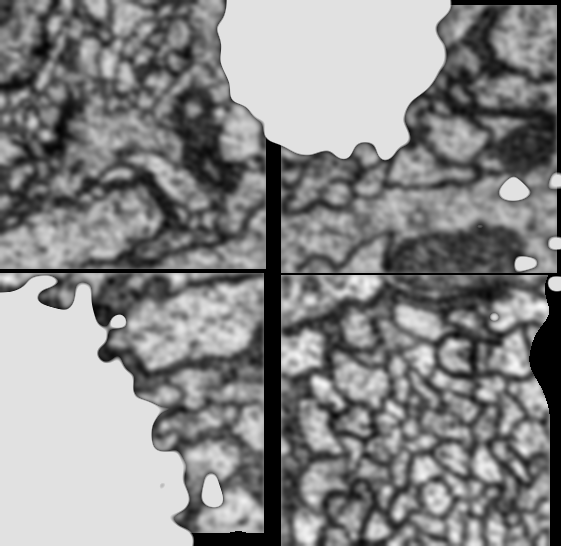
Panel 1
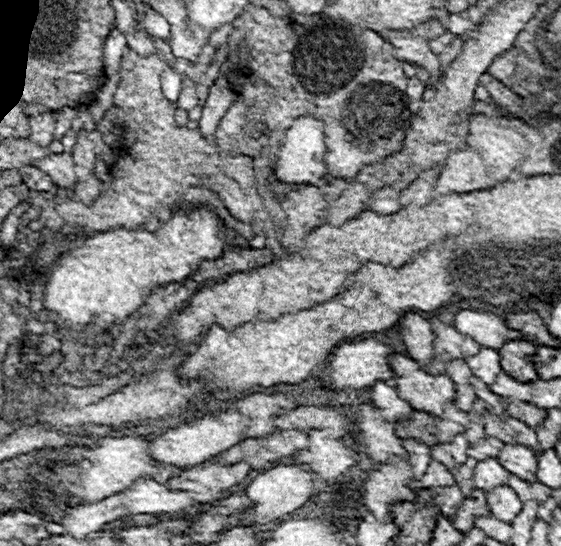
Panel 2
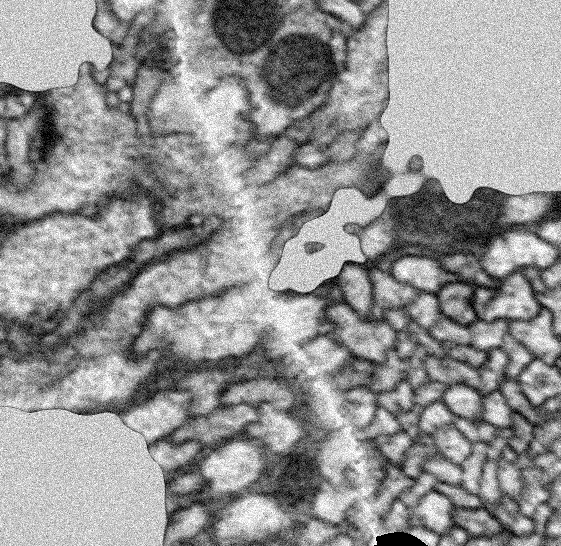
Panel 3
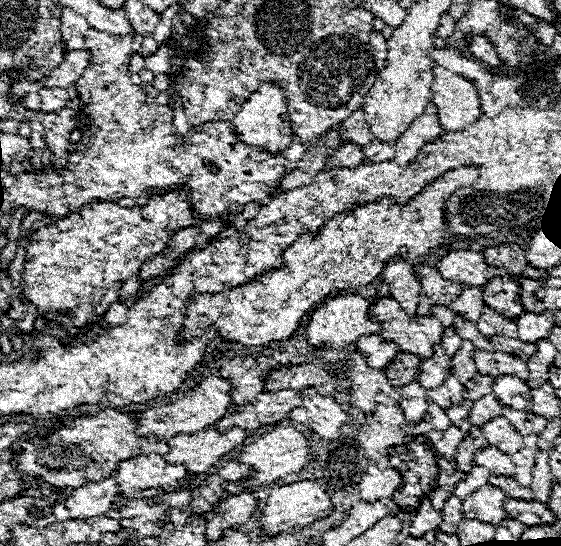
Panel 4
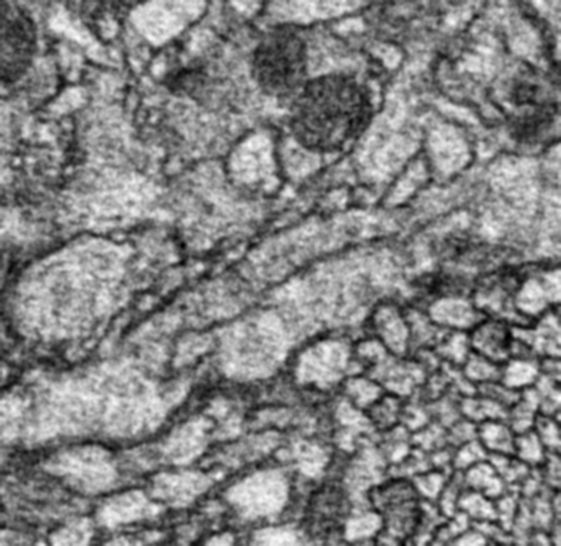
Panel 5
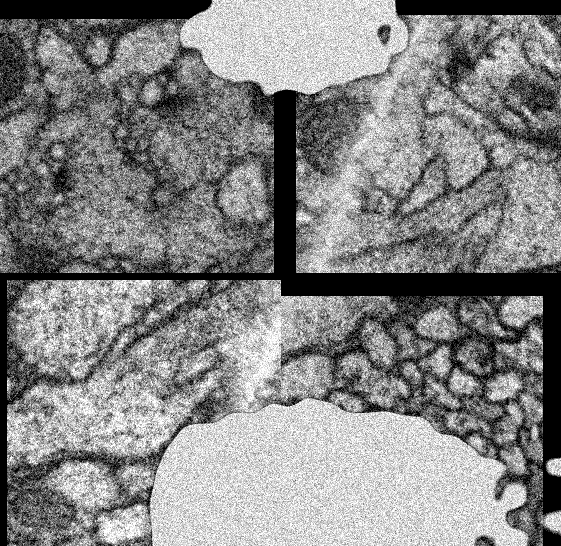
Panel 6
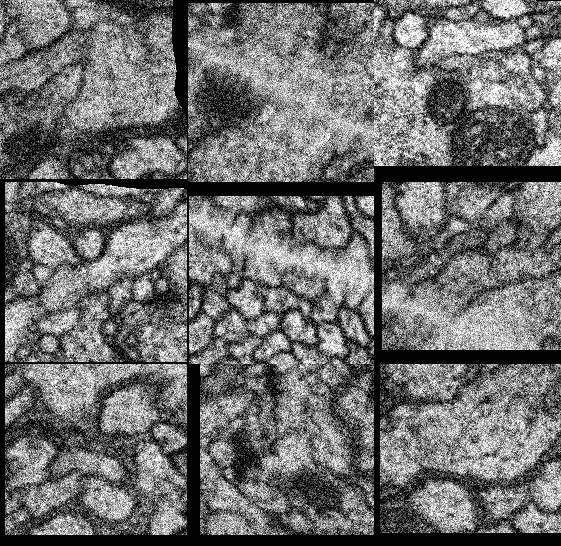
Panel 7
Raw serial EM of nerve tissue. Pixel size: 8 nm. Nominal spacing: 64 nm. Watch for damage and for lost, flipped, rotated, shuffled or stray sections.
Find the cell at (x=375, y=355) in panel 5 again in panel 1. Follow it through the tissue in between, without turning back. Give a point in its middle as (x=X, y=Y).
(x=359, y=384)

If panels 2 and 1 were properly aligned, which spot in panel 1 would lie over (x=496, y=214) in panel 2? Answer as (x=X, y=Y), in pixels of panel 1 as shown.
(x=442, y=211)

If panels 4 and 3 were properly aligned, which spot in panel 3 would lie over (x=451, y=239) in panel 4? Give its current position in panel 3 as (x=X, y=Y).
(x=404, y=244)

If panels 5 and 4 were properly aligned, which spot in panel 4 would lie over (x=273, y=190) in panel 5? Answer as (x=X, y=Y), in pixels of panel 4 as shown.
(x=280, y=151)

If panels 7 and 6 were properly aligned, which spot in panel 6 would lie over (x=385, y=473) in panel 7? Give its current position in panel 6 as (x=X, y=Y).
(x=19, y=454)

